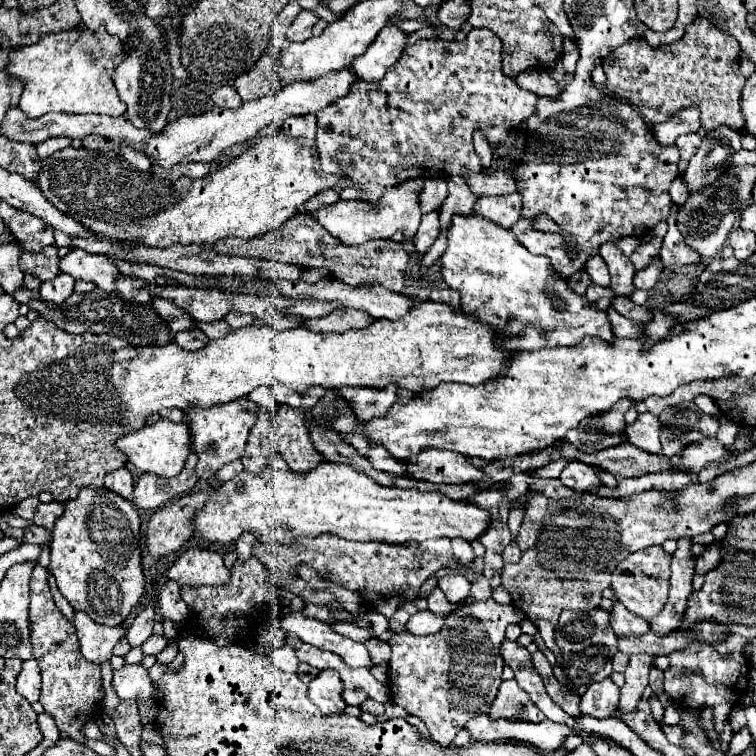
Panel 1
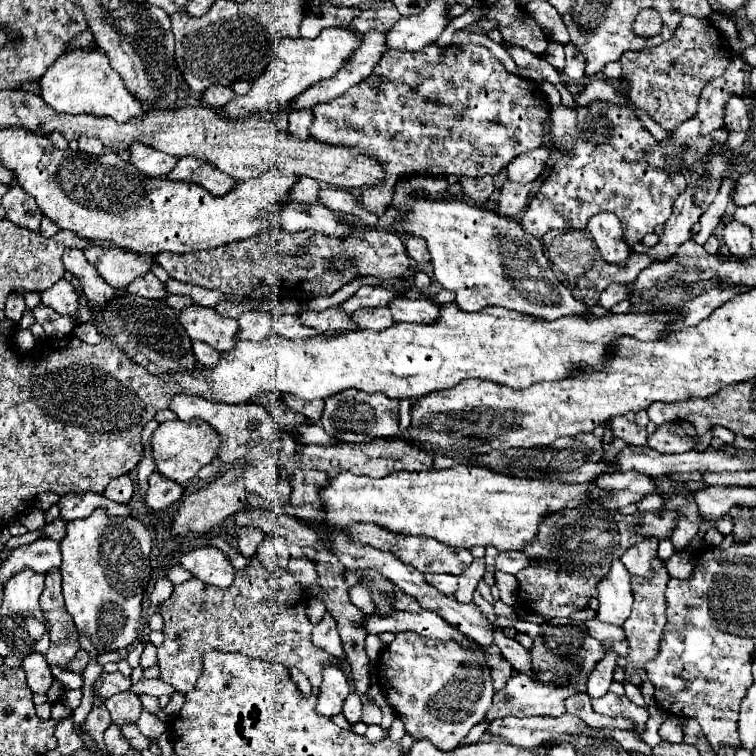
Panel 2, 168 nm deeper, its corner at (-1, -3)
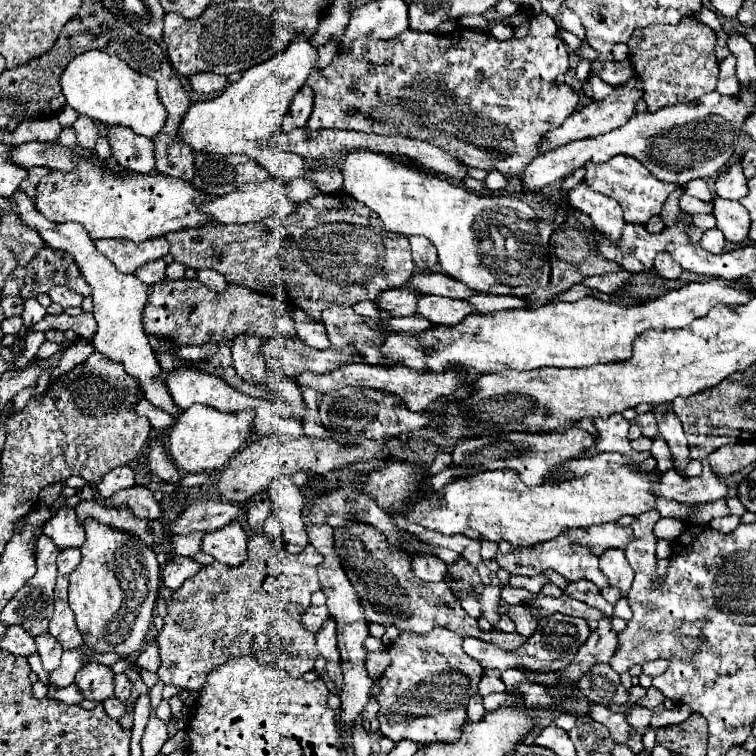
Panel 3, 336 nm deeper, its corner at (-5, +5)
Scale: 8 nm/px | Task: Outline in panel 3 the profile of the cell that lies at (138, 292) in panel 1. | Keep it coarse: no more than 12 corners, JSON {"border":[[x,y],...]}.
{"border":[[164,260],[144,264],[138,276],[152,286],[164,278]]}

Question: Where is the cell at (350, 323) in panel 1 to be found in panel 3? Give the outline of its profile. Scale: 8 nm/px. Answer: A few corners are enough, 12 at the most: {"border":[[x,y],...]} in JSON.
{"border":[[408,288],[382,292],[378,310],[390,316],[414,316],[418,294]]}

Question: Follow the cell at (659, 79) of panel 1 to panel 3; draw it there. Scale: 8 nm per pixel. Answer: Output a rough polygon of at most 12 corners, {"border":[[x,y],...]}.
{"border":[[694,16],[638,28],[630,62],[650,112],[718,76],[716,34]]}

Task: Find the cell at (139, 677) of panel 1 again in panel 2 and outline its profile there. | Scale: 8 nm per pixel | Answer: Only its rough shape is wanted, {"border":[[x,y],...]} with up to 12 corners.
{"border":[[120,672],[102,674],[94,682],[94,694],[102,700],[132,686]]}

